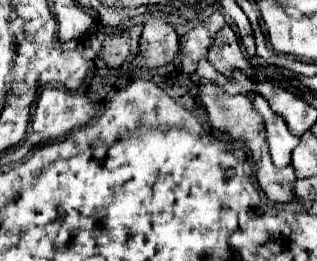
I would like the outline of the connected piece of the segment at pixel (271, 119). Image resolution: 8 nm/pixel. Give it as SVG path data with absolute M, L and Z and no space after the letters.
M251 95L251 103L255 111L263 117L265 131L267 131L267 143L271 159L277 167L285 167L291 163L291 151L297 147L299 139L289 133L285 121L271 111L267 101L261 95Z

